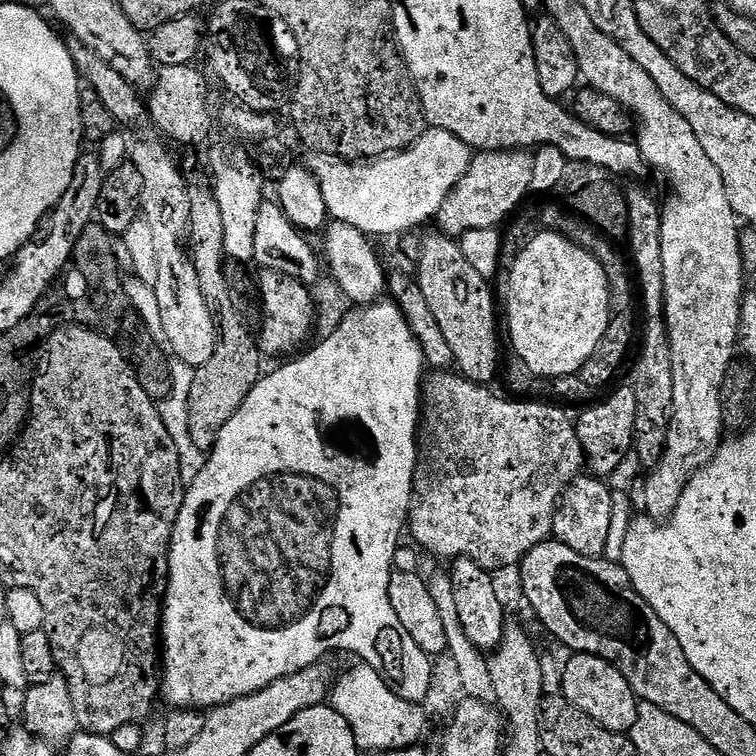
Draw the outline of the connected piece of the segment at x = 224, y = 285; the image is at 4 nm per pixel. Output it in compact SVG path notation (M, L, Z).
M207 187L192 192L186 247L194 262L194 270L198 270L198 286L202 290L202 298L206 298L206 306L216 319L219 340L214 358L210 358L206 366L195 369L188 399L190 438L200 452L207 454L218 442L222 426L226 426L226 422L230 422L230 418L238 414L242 402L246 402L250 390L254 390L259 382L262 375L262 353L253 329L251 332L244 325L244 316L236 309L236 300L232 297L232 288L224 273L226 257L222 246L222 214L218 210L218 202Z

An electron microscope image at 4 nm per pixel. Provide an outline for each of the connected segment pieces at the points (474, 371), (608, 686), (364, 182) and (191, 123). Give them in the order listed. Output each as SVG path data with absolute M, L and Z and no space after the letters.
M439 230L425 235L421 242L422 252L419 263L415 265L414 279L420 285L422 295L426 297L426 306L442 326L442 335L450 350L454 353L454 368L459 375L476 384L491 385L496 376L496 367L500 364L500 344L496 341L496 304L492 301L492 288L489 281L474 266L470 266L466 254L462 254L459 243L453 237L444 235Z
M581 652L569 655L564 664L564 673L560 676L559 691L582 714L586 714L594 722L598 722L611 732L631 733L634 722L638 718L641 701L636 699L630 682L626 682L619 670L610 662L598 658L594 654Z
M429 127L412 145L402 152L389 154L367 162L349 162L347 160L340 160L337 156L322 156L316 154L311 157L312 164L310 163L310 171L312 175L316 177L318 186L321 187L322 195L326 202L326 210L328 211L329 217L331 217L335 223L354 226L358 230L362 230L364 235L369 238L377 238L376 236L392 236L392 238L396 238L403 233L419 229L419 224L424 224L427 220L435 221L437 217L439 217L440 211L442 210L442 202L446 202L446 198L454 190L454 186L458 186L458 182L462 182L462 178L468 172L468 167L472 165L473 155L473 149L461 142L454 134L450 134L441 128Z
M166 66L160 68L154 83L151 85L150 93L146 103L151 123L156 123L156 128L164 136L177 140L180 144L204 144L212 136L216 128L216 108L212 105L212 92L208 89L208 82L203 74L196 69L196 66Z

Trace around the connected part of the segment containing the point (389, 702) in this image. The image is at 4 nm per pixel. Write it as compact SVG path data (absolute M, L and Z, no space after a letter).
M367 666L355 667L350 669L337 684L335 681L330 692L330 704L338 714L342 714L342 718L346 718L346 722L350 722L350 730L356 739L356 747L369 754L372 751L392 751L419 745L422 740L420 735L424 732L423 711L425 709L421 705L411 704L398 698L398 694L392 692L392 685L381 678L372 668Z

